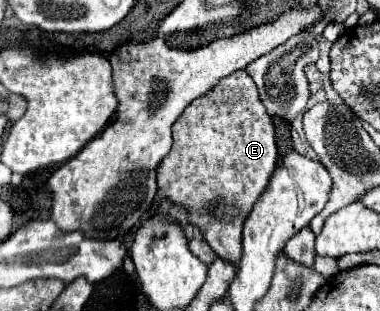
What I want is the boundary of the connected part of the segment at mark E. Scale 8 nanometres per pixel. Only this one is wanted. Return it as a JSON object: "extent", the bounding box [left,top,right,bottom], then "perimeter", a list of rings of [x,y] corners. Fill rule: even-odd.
{"extent":[158,69,276,263],"perimeter":[[[242,69],[226,79],[220,79],[206,95],[194,99],[172,127],[174,147],[158,167],[158,197],[164,197],[188,211],[188,221],[196,225],[214,253],[230,263],[238,263],[242,255],[242,225],[252,205],[270,181],[276,167],[276,131],[272,117],[258,99],[258,89],[252,77]]]}

